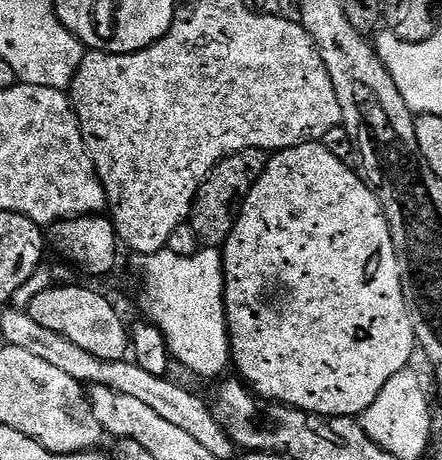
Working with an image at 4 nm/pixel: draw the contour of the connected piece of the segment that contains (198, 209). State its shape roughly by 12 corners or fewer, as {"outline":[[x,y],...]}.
{"outline":[[239,150],[197,191],[191,223],[202,248],[224,249],[270,153]]}

